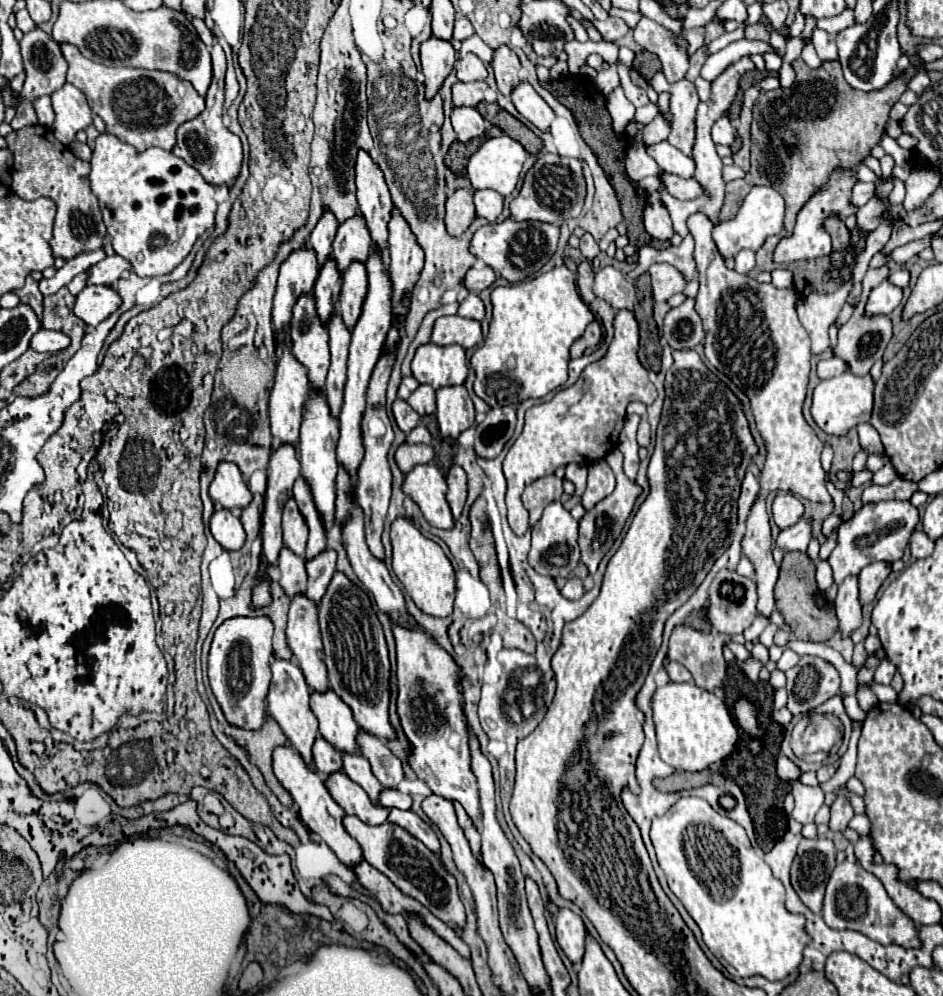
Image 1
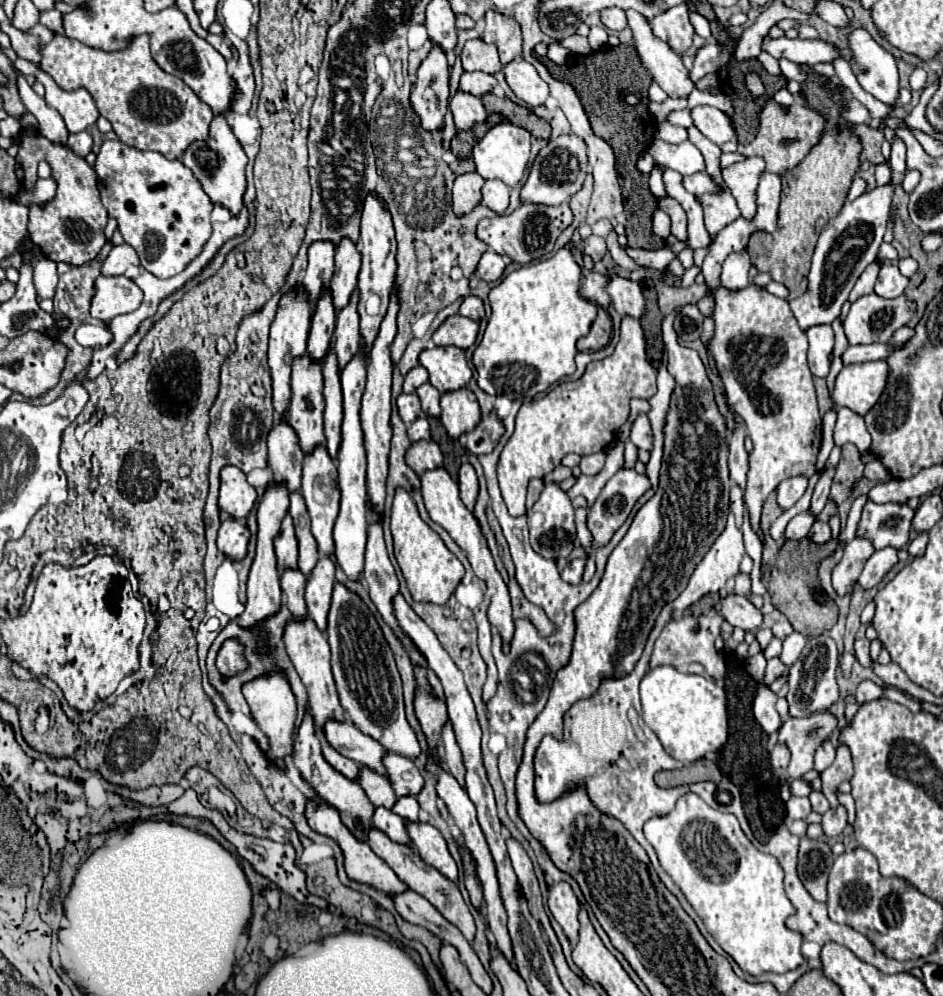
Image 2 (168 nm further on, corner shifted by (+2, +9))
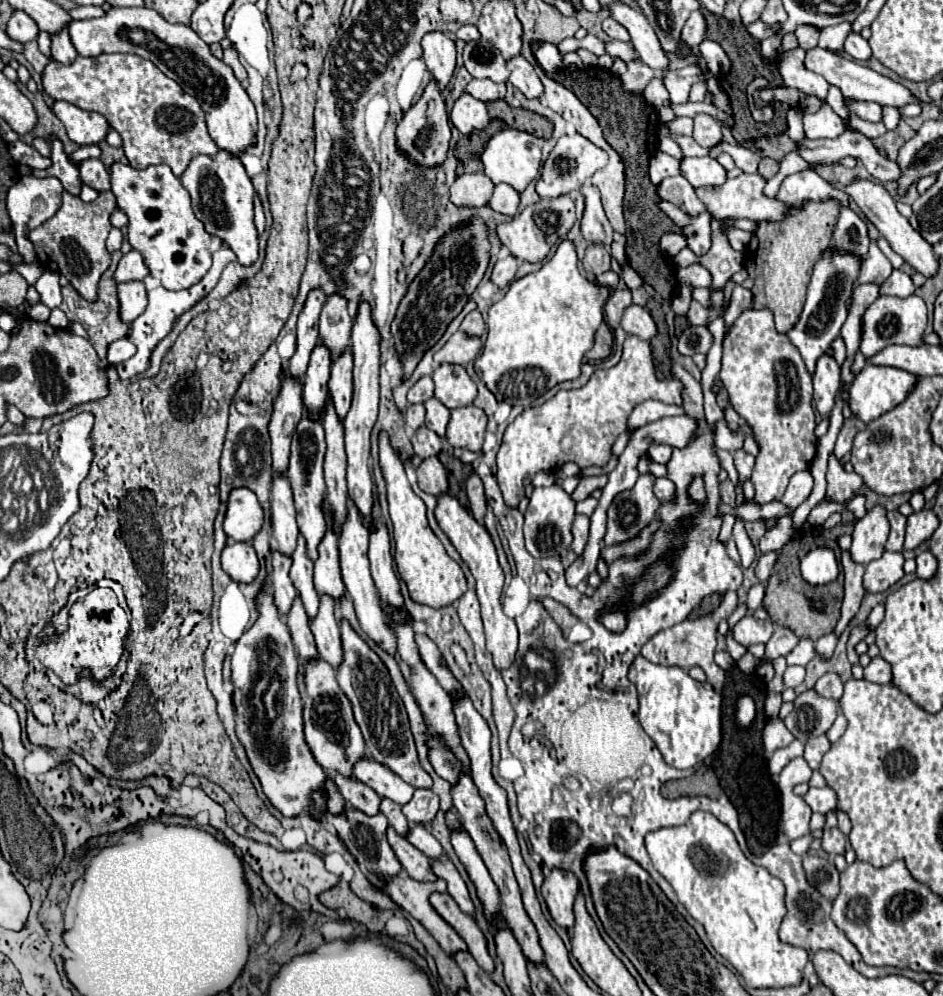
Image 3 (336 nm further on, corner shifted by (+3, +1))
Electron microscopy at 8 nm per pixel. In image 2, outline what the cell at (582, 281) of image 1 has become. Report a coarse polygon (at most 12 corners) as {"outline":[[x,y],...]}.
{"outline":[[600,269],[584,273],[582,295],[602,309],[610,305]]}

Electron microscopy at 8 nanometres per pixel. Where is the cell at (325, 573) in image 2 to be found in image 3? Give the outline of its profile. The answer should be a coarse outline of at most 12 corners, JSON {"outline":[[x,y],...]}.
{"outline":[[321,597],[311,619],[321,659],[341,665],[341,631],[333,617],[333,599]]}

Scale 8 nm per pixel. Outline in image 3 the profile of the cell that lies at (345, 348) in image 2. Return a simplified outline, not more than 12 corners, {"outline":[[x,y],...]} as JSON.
{"outline":[[353,355],[331,365],[329,395],[341,421],[351,407]]}

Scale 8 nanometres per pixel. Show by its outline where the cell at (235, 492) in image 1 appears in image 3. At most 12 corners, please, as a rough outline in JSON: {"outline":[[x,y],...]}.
{"outline":[[233,489],[223,531],[251,541],[263,527],[253,491]]}

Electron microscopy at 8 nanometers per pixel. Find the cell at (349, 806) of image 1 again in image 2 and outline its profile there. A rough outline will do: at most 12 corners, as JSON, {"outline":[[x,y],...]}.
{"outline":[[376,807],[372,823],[396,843],[408,843],[404,819]]}

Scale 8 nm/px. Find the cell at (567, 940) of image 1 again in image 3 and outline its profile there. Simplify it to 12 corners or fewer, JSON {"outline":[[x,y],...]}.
{"outline":[[553,869],[541,885],[551,917],[571,929],[577,877]]}

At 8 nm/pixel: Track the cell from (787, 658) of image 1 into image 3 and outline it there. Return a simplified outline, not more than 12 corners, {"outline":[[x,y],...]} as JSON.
{"outline":[[801,639],[787,655],[787,665],[807,665],[815,659],[815,643]]}

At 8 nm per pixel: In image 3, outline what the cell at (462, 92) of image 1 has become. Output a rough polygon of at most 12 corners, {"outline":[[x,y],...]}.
{"outline":[[473,79],[467,93],[479,101],[505,97],[505,83]]}

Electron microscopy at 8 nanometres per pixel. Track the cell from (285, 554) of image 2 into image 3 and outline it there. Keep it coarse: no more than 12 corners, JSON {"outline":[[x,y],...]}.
{"outline":[[273,553],[273,605],[285,617],[297,597],[291,559]]}

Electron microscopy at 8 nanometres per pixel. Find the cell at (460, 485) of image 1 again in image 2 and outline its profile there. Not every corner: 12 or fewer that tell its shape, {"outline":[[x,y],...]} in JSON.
{"outline":[[470,463],[458,471],[462,503],[472,511],[478,479]]}

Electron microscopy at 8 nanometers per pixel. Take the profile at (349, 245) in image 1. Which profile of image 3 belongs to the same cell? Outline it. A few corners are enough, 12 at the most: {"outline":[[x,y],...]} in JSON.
{"outline":[[341,295],[321,311],[319,339],[337,359],[349,349],[353,319]]}

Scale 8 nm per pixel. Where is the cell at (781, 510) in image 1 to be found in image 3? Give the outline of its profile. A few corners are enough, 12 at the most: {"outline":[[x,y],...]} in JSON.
{"outline":[[809,471],[795,473],[781,503],[797,509],[813,489]]}

